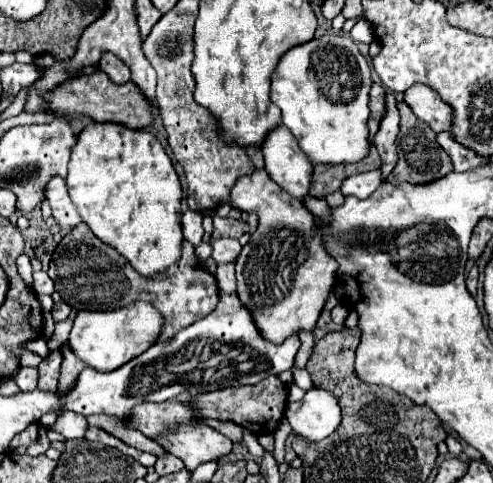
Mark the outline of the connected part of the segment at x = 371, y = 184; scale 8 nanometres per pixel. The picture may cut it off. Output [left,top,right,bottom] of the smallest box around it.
[340,171,382,199]

